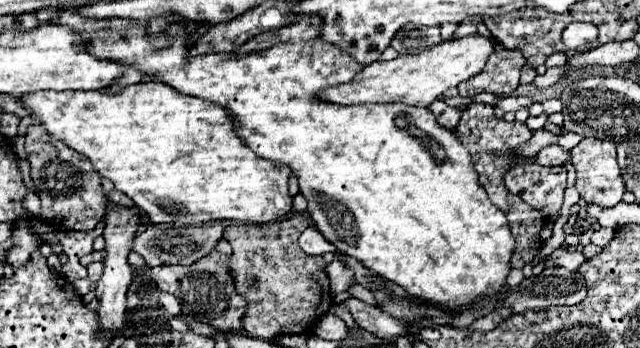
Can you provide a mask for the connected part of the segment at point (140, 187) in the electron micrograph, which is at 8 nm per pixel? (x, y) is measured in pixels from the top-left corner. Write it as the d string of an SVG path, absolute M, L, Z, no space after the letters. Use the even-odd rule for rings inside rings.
M163 82L129 84L117 94L111 94L109 90L45 90L23 94L17 102L41 122L51 138L61 140L65 146L87 156L93 168L103 178L109 178L117 190L127 194L155 224L165 222L171 226L191 226L211 220L261 224L291 212L291 196L287 192L291 168L255 156L255 152L237 138L229 114L213 102L185 96Z

